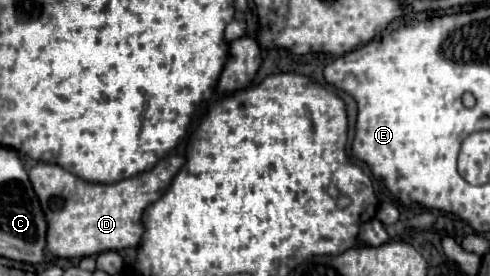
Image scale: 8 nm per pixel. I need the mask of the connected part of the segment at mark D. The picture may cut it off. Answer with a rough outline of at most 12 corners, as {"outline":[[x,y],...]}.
{"outline":[[170,154],[116,184],[56,164],[30,182],[46,250],[84,258],[136,248],[142,212],[182,164]]}

